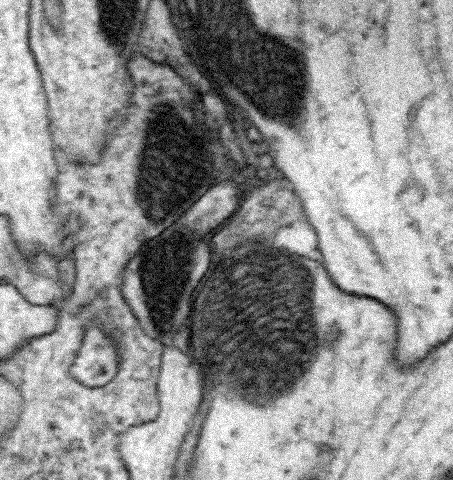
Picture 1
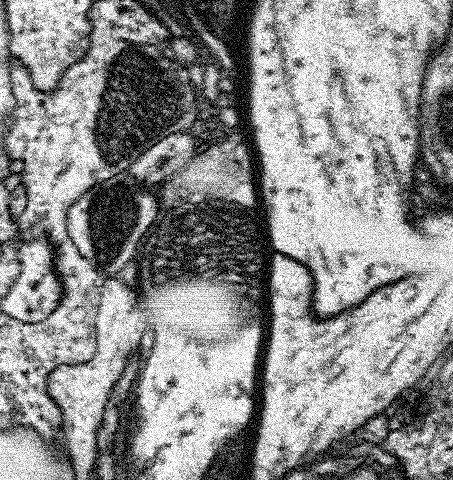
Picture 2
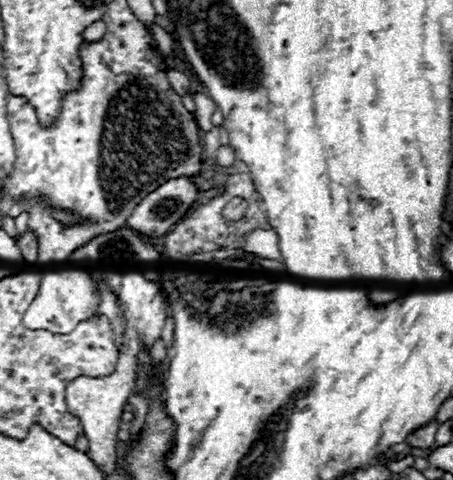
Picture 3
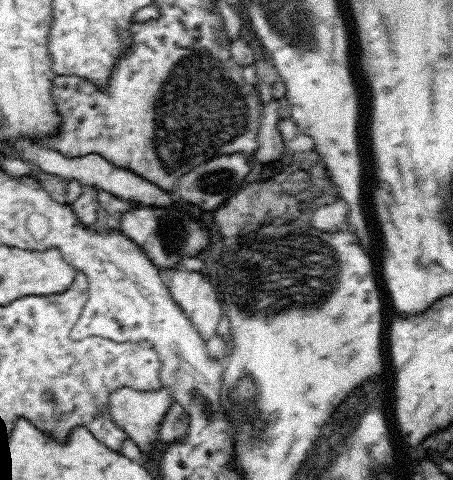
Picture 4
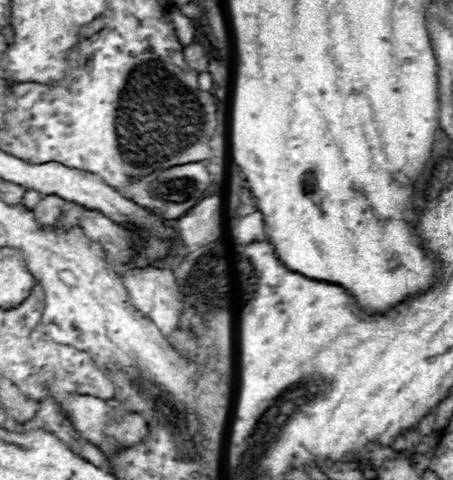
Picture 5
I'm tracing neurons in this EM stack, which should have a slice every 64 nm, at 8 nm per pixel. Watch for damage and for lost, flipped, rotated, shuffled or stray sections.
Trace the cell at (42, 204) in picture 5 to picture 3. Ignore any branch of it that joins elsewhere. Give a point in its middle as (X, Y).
(30, 248)

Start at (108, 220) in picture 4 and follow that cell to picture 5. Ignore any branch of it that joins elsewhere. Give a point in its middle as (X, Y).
(71, 213)

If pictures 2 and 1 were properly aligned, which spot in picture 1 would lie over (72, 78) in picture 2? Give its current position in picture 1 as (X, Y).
(109, 139)

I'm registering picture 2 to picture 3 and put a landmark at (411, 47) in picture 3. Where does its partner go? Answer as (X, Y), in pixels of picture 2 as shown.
(376, 19)

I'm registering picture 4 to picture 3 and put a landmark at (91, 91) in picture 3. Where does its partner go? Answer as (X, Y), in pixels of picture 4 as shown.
(149, 70)

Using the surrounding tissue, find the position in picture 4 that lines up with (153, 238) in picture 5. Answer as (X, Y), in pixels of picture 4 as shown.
(193, 230)

